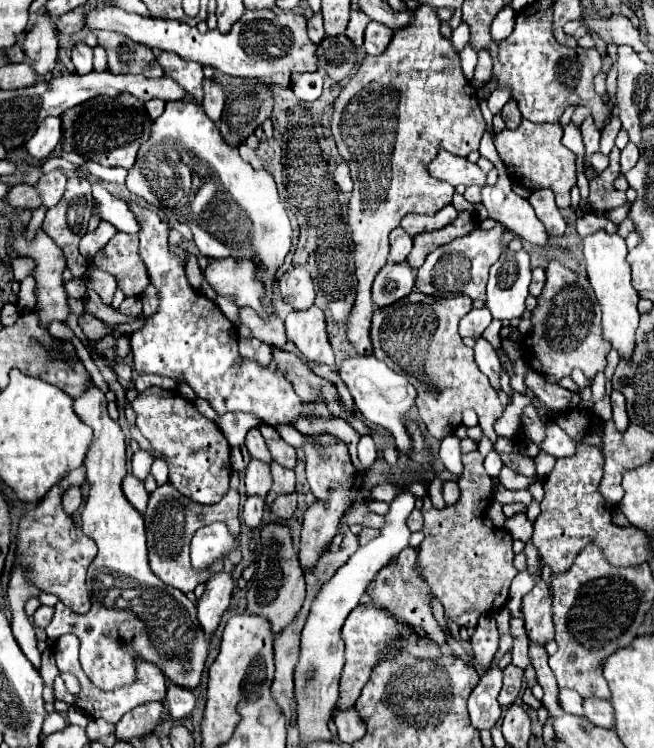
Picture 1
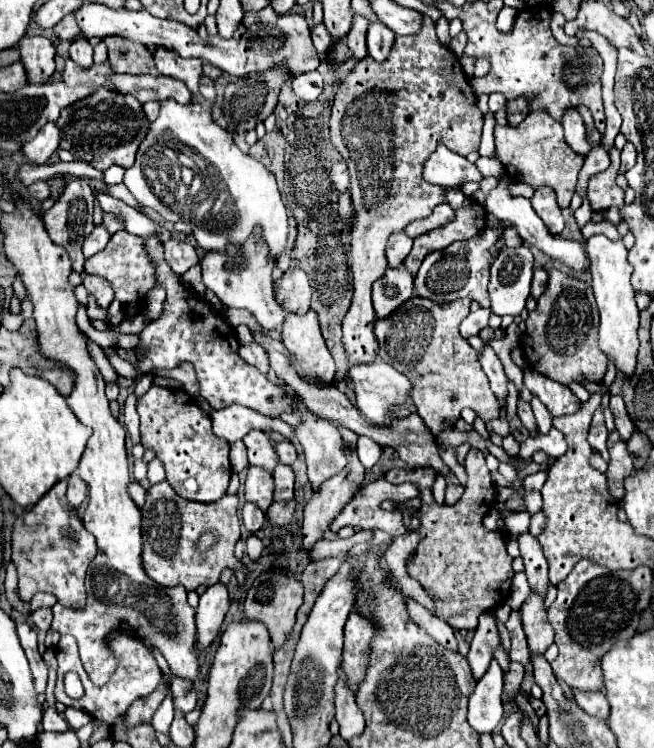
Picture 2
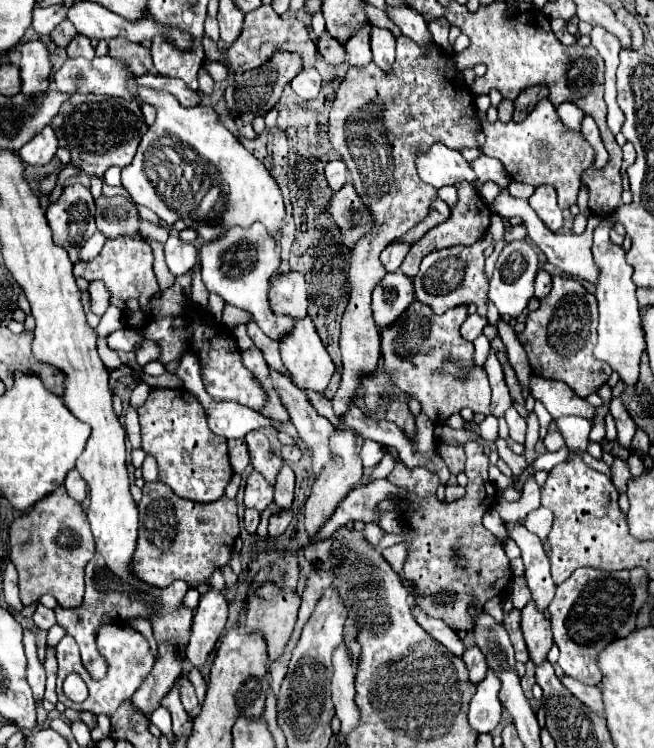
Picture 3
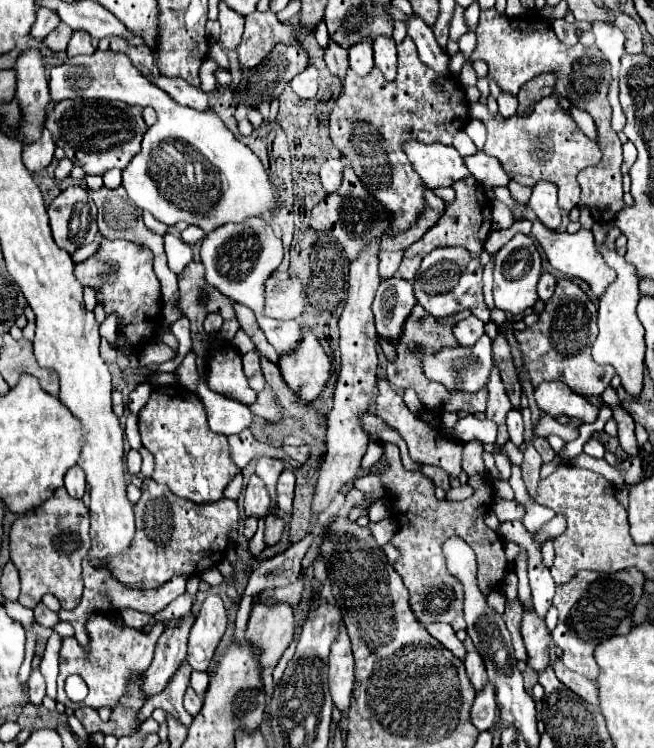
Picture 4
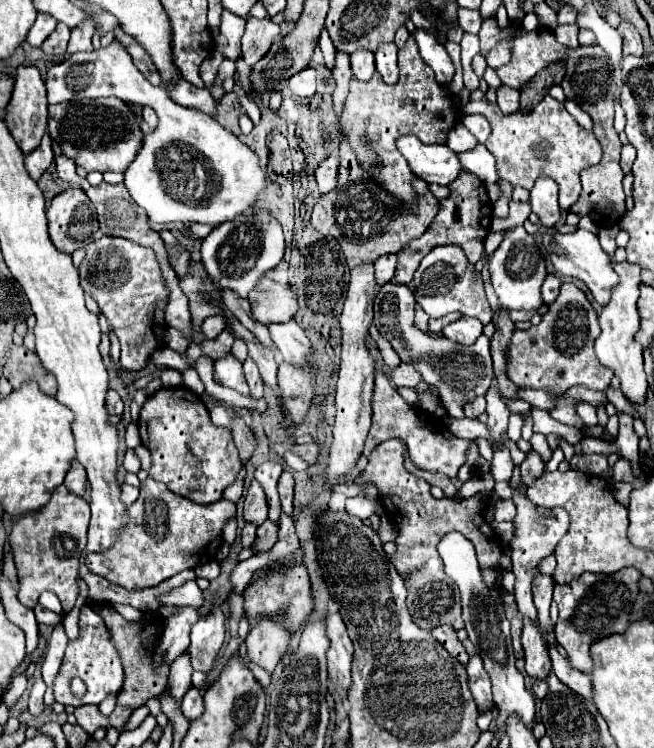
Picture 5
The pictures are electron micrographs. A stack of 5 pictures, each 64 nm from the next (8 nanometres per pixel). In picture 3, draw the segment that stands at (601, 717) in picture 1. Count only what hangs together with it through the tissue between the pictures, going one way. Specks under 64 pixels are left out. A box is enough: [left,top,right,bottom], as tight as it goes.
[560,676,604,714]

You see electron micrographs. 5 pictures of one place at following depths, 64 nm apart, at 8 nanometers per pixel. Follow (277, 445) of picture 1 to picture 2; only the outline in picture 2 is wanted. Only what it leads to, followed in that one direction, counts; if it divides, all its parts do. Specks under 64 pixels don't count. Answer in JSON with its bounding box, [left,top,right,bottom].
[274,442,296,466]

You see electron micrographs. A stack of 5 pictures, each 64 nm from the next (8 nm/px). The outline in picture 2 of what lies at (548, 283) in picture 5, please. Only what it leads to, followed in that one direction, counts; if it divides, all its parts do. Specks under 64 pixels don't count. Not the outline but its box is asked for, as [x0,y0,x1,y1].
[532,268,548,298]

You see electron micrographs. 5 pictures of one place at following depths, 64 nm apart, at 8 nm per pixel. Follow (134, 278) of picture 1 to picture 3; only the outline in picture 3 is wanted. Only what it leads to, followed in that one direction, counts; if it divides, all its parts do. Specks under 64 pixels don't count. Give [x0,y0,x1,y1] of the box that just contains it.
[74,236,160,328]

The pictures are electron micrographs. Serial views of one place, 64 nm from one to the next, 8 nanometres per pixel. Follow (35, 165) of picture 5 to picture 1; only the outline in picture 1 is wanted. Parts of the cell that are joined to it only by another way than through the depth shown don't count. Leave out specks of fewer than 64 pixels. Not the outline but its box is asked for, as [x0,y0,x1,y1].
[26,116,62,158]

